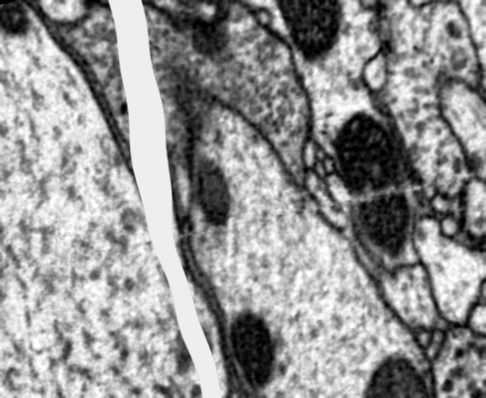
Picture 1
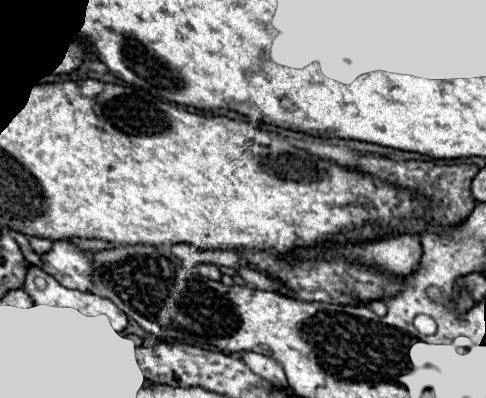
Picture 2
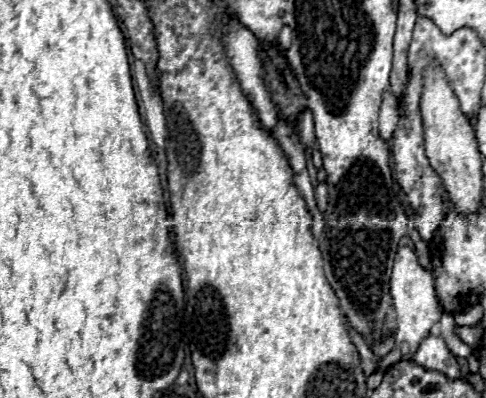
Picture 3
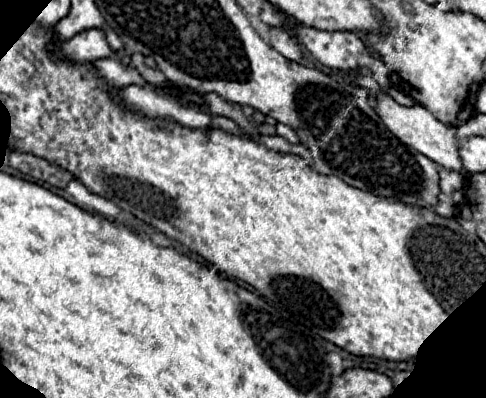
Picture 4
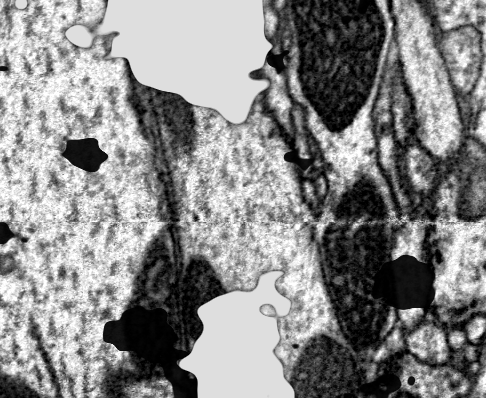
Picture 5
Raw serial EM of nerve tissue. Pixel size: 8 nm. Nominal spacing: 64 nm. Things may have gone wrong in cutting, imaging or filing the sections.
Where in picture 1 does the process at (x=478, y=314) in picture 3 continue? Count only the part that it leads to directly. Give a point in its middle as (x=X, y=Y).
(x=454, y=272)

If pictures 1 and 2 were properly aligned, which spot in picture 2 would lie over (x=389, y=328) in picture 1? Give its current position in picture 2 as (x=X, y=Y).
(x=59, y=225)

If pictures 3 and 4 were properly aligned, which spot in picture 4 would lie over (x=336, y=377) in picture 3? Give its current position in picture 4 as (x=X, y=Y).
(x=439, y=244)

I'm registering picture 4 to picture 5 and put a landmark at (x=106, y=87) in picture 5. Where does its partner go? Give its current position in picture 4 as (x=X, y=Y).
(x=69, y=230)

